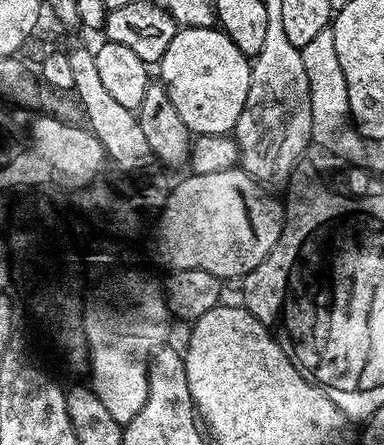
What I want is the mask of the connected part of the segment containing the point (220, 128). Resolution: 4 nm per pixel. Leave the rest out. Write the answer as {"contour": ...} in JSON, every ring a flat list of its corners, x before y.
{"contour":[[219,27,180,28,174,42,166,46,158,65,159,83,178,109,189,132,202,136,222,136,233,131,246,105,252,65,228,35]]}

